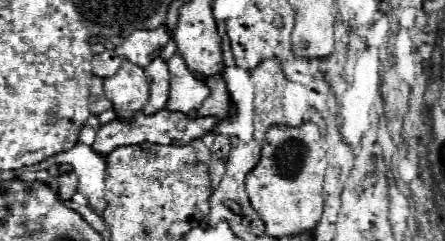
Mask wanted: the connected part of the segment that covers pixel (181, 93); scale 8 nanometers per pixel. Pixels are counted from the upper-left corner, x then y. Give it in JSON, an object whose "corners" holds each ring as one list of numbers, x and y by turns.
{"corners":[[178,53,168,61,168,69,170,69,170,97,168,97,166,109,180,111,180,113,198,109,202,101,210,95,210,89,206,87,206,83,196,79,188,71,184,59]]}

